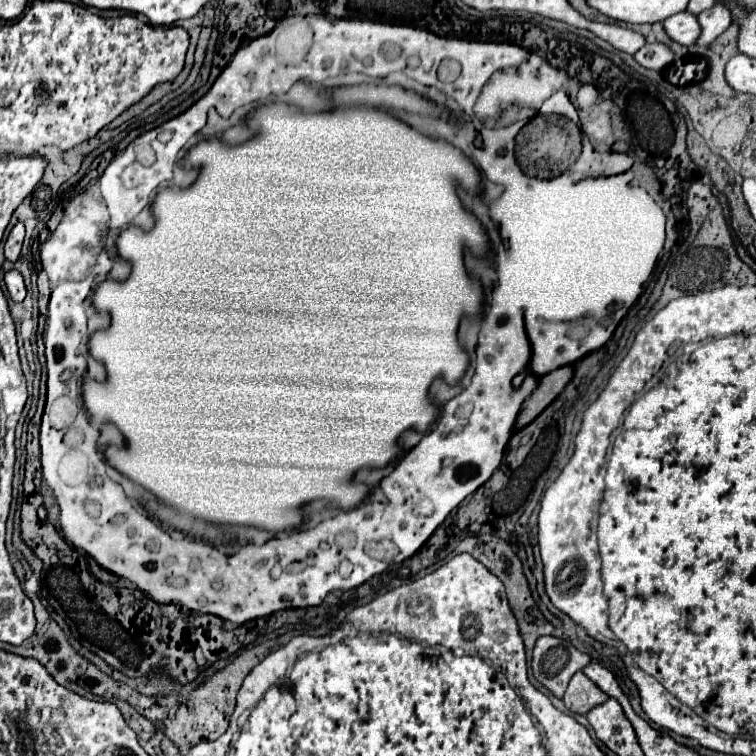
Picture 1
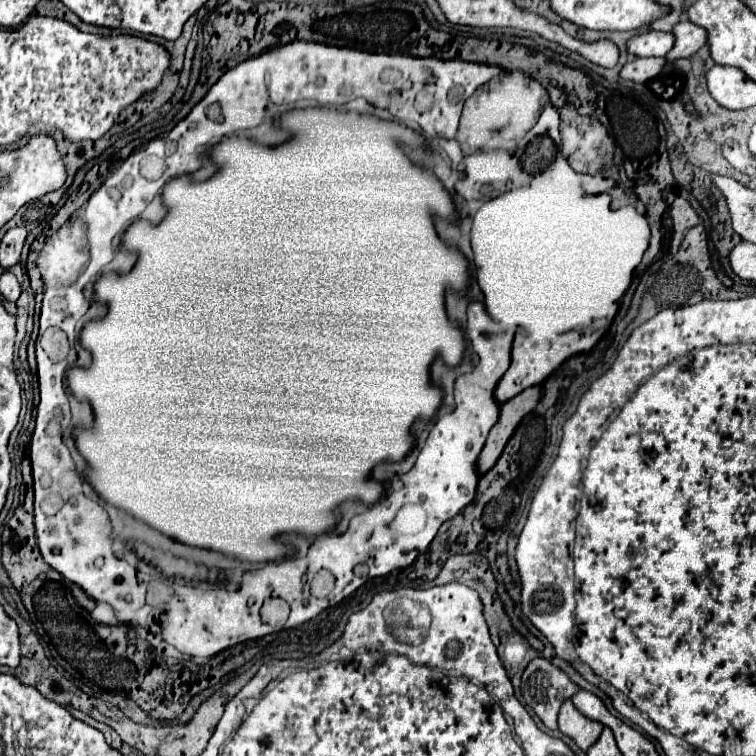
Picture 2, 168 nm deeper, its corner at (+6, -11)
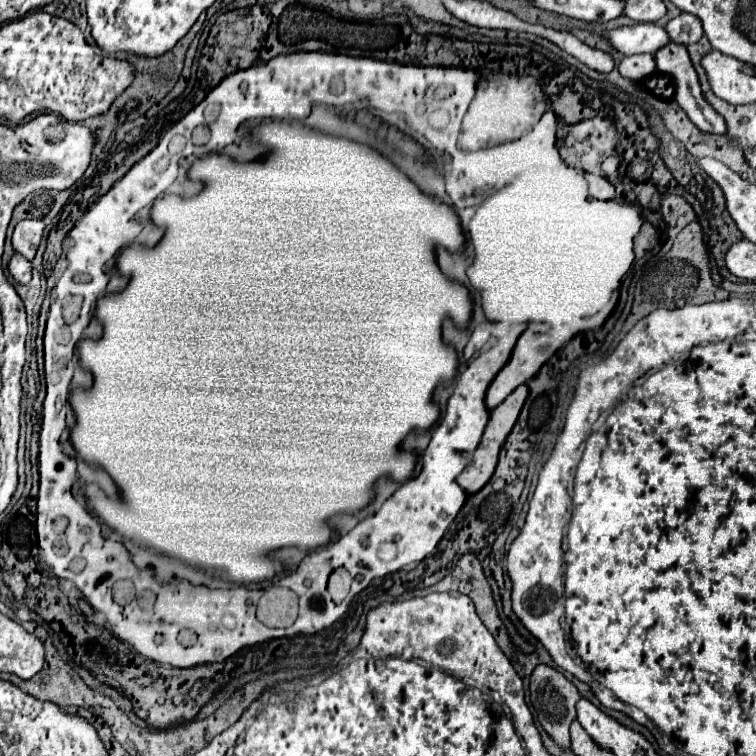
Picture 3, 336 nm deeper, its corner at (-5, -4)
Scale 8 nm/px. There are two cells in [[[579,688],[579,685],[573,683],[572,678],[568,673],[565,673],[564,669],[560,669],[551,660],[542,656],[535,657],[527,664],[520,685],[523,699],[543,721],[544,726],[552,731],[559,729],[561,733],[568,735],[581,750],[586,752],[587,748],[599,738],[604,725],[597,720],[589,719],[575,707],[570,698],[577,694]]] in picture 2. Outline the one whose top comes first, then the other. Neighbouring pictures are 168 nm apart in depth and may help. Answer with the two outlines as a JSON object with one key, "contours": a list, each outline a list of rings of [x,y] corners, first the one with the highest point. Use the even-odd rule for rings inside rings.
{"contours":[[[[542,656],[535,657],[527,664],[520,685],[526,704],[539,716],[544,726],[552,731],[558,729],[561,705],[577,694],[579,688],[564,669]]],[[[570,698],[566,699],[560,707],[558,713],[559,731],[573,739],[574,743],[584,752],[599,738],[603,726],[601,722],[589,719],[588,716],[581,713]]]]}

